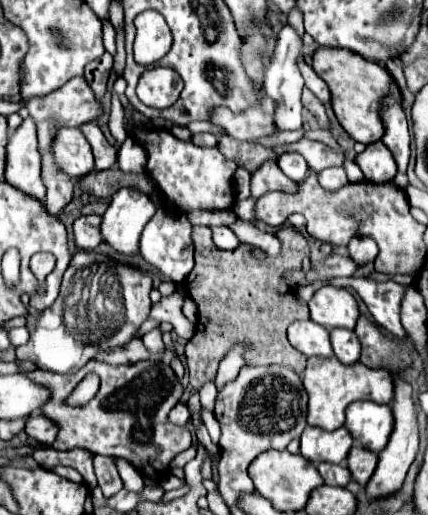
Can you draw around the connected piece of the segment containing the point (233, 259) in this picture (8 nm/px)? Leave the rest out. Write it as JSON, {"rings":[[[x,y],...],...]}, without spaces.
{"rings":[[[198,226],[192,230],[196,264],[184,286],[198,306],[196,334],[186,344],[186,362],[194,390],[200,390],[204,382],[212,380],[216,376],[218,362],[224,358],[228,348],[234,342],[244,340],[254,344],[246,364],[286,364],[298,374],[304,372],[306,356],[290,346],[286,328],[294,320],[308,320],[308,306],[290,292],[290,288],[282,282],[282,274],[286,270],[302,268],[302,260],[308,256],[308,242],[294,228],[282,228],[276,236],[282,242],[280,258],[266,256],[258,260],[252,256],[252,246],[242,244],[236,250],[220,250],[212,240],[210,228]]]}

